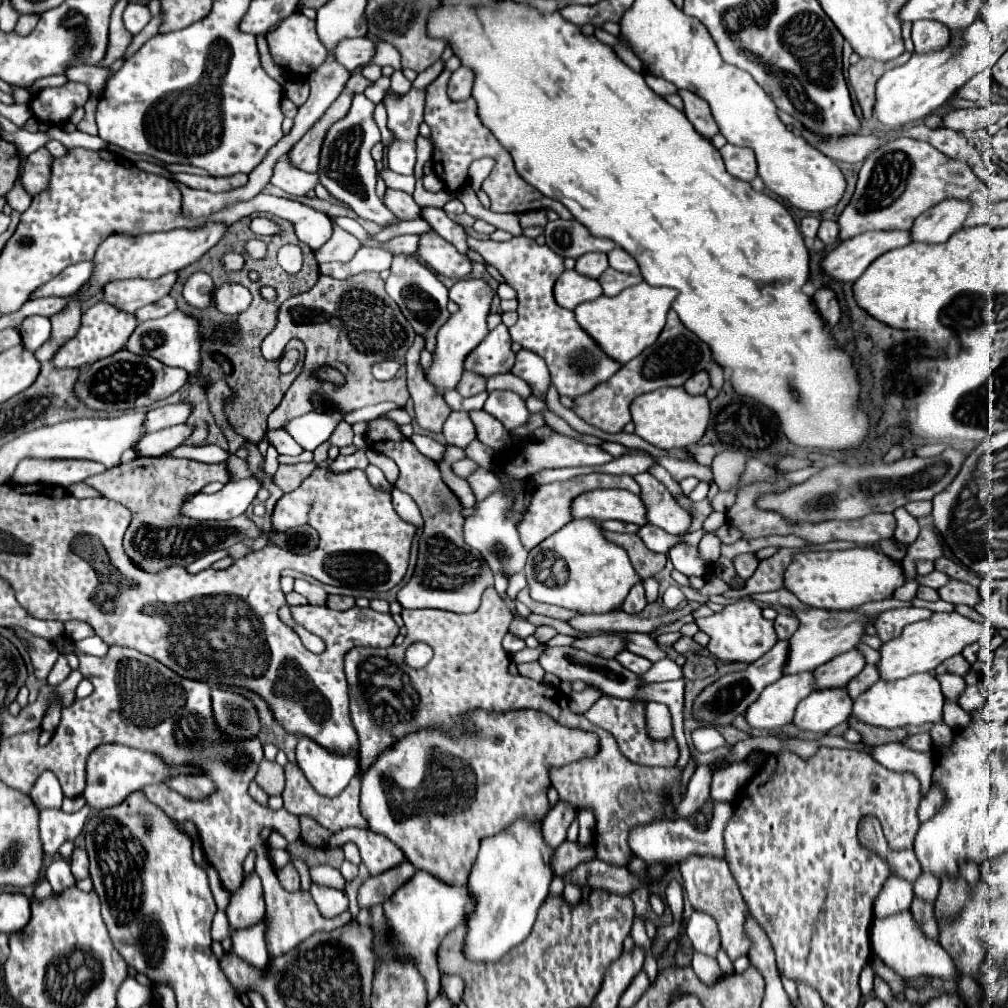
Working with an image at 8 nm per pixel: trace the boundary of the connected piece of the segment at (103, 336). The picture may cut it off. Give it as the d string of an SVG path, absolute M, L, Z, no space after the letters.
M97 302L83 314L77 336L59 348L59 352L53 358L53 364L57 368L81 368L81 366L89 366L89 364L97 362L99 358L107 358L107 356L119 352L121 348L125 348L131 332L137 328L137 324L139 322L135 320L135 314L123 312L123 310L115 308L115 304L109 304L109 302Z

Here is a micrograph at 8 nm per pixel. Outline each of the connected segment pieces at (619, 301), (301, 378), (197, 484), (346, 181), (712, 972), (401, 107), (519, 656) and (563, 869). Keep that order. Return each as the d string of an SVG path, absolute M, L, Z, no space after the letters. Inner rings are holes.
M645 282L625 288L619 296L599 296L593 302L583 302L575 308L575 318L587 330L607 356L619 364L627 364L639 356L647 346L651 346L665 326L665 316L675 300L677 292L673 288L655 288Z
M363 272L351 276L347 280L335 280L329 276L321 276L319 282L299 296L291 296L279 308L277 326L263 340L263 354L277 354L277 338L299 338L307 346L305 368L291 384L289 392L283 396L279 408L271 412L267 419L267 428L277 430L287 420L309 412L309 394L320 393L325 400L333 400L339 408L337 412L349 412L355 408L363 408L369 404L379 404L391 400L399 406L405 406L409 400L407 382L405 382L405 352L415 338L415 332L407 318L401 314L399 306L385 292L385 282L375 272ZM387 356L395 356L401 364L395 380L377 382L371 376L371 366L375 362L385 360ZM315 368L339 368L345 376L343 386L335 386L325 380L315 380L311 372Z
M161 456L135 458L133 462L119 464L111 470L105 470L103 474L87 478L85 484L95 488L101 496L131 508L133 520L123 540L125 552L143 570L159 572L167 566L187 566L209 552L227 550L237 542L253 542L261 536L261 530L247 516L239 516L227 522L199 522L181 514L181 506L189 494L199 494L201 488L209 482L227 484L229 480L231 474L227 470L227 462L205 464L187 458Z
M365 94L353 96L353 106L349 114L343 120L335 122L331 130L327 132L317 174L319 174L319 182L329 190L329 194L349 204L357 212L357 216L371 220L379 224L381 228L389 228L397 224L395 214L375 194L377 168L375 168L375 160L371 158L371 148L377 142L381 142L381 134L377 124L373 122L373 110L375 110L375 104L367 100Z
M695 952L691 966L703 984L715 984L719 980L719 964L715 958L709 958L701 952Z
M411 88L407 94L387 94L383 98L387 108L387 128L393 132L393 142L389 144L389 168L401 174L413 174L415 166L415 138L419 134L419 124L423 122L423 108L425 108L425 90Z
M541 644L539 648L525 648L525 650L521 650L521 652L517 652L517 654L513 654L513 662L515 664L521 664L521 662L533 662L533 660L537 660L539 658L539 654L545 650L545 646Z
M565 840L553 856L553 870L557 876L563 876L567 872L571 872L575 866L593 860L595 858L595 848L593 846L581 846L577 842L569 842Z

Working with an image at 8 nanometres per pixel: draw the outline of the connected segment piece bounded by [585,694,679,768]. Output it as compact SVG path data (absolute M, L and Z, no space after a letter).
M601 696L593 708L589 708L585 712L585 718L601 728L605 728L607 732L613 734L613 738L617 740L619 744L619 750L623 752L623 756L635 764L641 764L641 766L665 766L665 768L671 768L675 766L677 758L679 758L679 748L677 748L677 742L675 738L669 738L669 740L651 740L647 736L647 730L645 730L645 706L643 704L635 704L631 700L621 700L621 698L613 698L613 696Z

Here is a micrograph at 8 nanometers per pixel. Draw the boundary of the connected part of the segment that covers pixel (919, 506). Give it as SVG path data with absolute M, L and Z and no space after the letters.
M909 502L909 504L905 504L905 510L915 518L929 516L931 514L931 502Z

